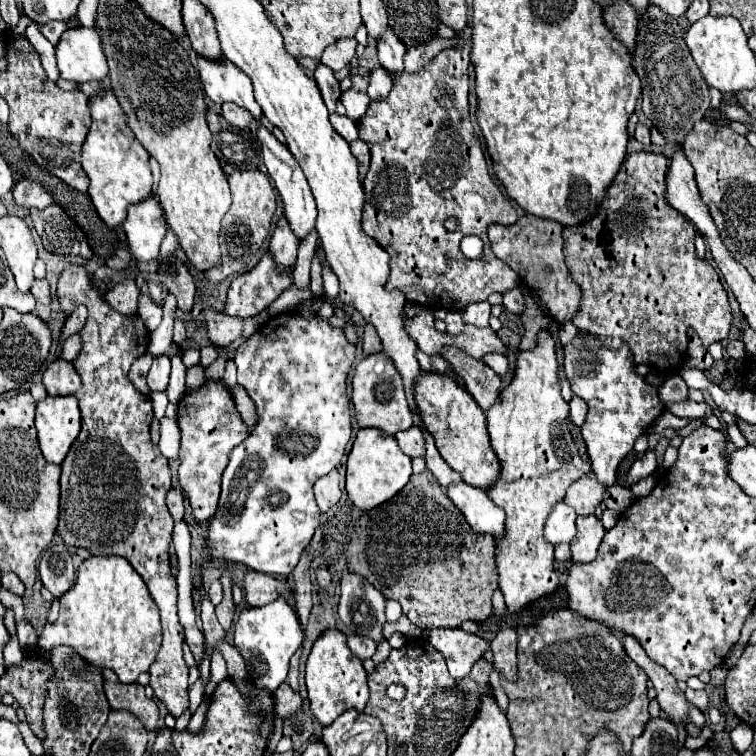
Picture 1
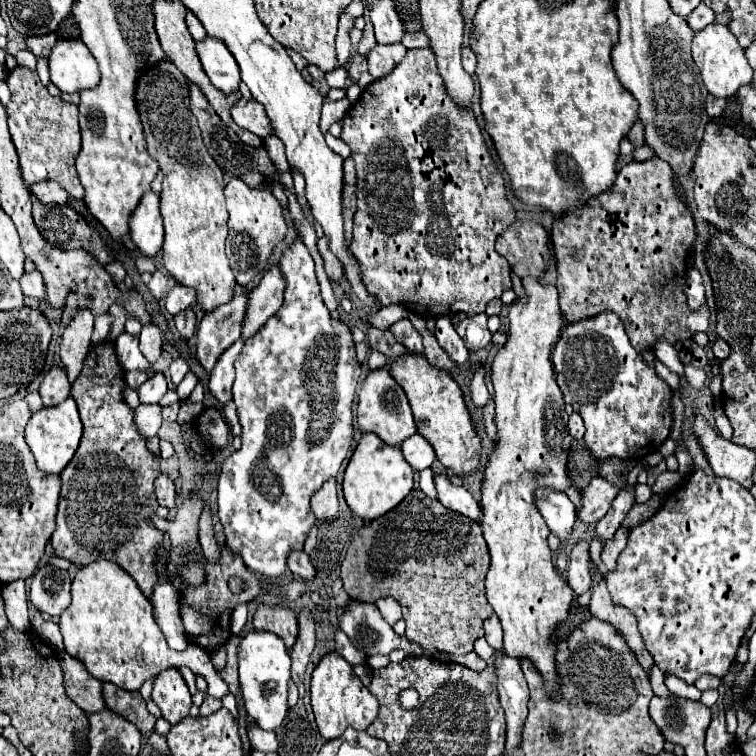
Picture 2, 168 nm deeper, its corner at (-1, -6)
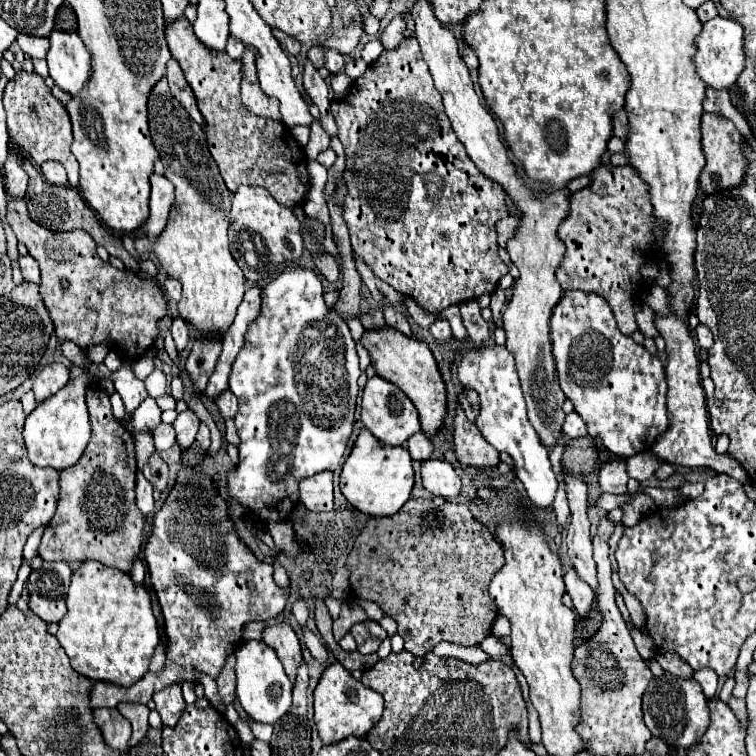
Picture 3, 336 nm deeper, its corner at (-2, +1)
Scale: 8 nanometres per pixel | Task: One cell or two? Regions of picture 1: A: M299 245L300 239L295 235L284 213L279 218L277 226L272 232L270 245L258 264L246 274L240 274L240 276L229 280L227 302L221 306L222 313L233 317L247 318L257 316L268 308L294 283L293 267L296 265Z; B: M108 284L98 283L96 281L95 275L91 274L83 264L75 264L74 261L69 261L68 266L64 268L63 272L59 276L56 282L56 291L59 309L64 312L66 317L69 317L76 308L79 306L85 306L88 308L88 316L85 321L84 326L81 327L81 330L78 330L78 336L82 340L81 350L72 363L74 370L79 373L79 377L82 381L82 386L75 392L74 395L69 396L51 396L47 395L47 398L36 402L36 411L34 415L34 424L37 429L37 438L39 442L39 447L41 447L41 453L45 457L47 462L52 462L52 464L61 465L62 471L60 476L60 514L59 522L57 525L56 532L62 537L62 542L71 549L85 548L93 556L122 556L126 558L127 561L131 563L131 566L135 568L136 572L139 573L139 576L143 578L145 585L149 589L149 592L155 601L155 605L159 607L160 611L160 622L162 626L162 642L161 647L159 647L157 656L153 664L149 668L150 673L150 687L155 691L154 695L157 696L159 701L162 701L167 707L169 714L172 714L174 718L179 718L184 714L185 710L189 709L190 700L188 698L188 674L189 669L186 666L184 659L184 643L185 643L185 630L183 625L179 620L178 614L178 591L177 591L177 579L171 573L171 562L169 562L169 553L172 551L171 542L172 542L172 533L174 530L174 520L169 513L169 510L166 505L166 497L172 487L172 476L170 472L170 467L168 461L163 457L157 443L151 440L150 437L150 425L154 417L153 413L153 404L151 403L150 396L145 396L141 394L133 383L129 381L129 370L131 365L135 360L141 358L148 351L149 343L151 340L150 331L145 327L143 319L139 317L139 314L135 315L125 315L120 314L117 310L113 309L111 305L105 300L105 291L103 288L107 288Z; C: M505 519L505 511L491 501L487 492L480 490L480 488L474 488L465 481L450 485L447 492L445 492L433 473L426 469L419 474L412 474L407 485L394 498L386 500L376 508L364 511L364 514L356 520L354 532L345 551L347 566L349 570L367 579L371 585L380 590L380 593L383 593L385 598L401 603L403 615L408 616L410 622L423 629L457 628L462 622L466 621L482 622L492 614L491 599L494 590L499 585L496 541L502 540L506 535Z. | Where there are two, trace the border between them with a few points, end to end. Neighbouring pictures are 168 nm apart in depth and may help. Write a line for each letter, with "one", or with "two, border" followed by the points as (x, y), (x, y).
A: two, border (268, 248), (275, 264), (279, 268), (292, 268)
B: two, border (74, 394), (80, 413), (80, 430), (60, 464)
C: two, border (446, 492), (450, 501), (477, 533), (489, 533), (497, 539)

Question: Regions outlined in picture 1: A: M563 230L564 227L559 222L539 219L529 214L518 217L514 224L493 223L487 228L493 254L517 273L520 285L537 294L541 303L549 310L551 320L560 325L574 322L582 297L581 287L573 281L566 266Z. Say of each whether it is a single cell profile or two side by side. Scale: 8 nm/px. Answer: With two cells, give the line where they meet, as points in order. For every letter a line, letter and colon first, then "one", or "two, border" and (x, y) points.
A: one

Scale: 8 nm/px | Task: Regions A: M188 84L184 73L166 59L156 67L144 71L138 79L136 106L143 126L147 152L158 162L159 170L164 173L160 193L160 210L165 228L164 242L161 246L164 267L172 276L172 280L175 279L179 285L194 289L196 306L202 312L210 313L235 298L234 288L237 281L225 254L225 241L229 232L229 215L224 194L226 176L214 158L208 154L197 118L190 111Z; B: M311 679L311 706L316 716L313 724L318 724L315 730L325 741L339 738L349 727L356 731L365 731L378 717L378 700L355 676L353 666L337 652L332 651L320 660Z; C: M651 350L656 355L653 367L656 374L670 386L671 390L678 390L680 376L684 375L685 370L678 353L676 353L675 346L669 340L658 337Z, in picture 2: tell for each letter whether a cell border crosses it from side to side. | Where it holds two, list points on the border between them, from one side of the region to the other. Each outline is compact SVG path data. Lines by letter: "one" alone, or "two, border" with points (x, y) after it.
A: one
B: one
C: two, border (656, 359), (660, 360), (679, 376)

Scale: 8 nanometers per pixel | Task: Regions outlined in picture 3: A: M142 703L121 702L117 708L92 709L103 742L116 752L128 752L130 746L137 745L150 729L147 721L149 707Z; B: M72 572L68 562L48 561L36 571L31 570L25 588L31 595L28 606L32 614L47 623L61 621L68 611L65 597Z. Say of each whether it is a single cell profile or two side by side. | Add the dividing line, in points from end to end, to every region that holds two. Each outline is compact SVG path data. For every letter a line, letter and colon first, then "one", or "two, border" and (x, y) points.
A: two, border (116, 708), (131, 725), (129, 746)
B: one

